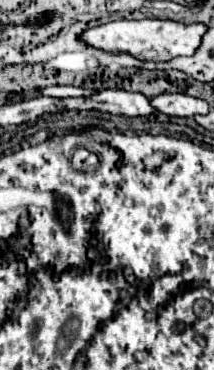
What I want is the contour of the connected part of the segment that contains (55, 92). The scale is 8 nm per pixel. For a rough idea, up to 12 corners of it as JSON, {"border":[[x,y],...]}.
{"border":[[47,86],[39,90],[43,96],[69,98],[91,96],[97,90],[77,86]]}

